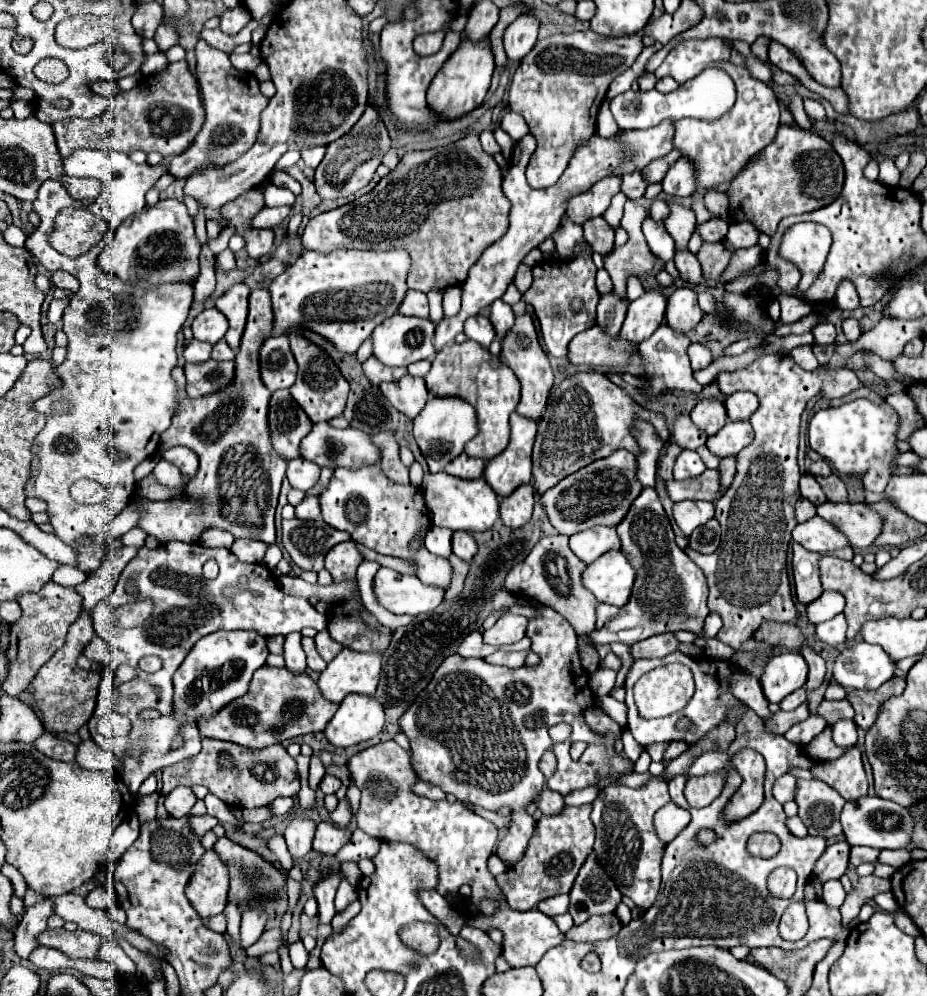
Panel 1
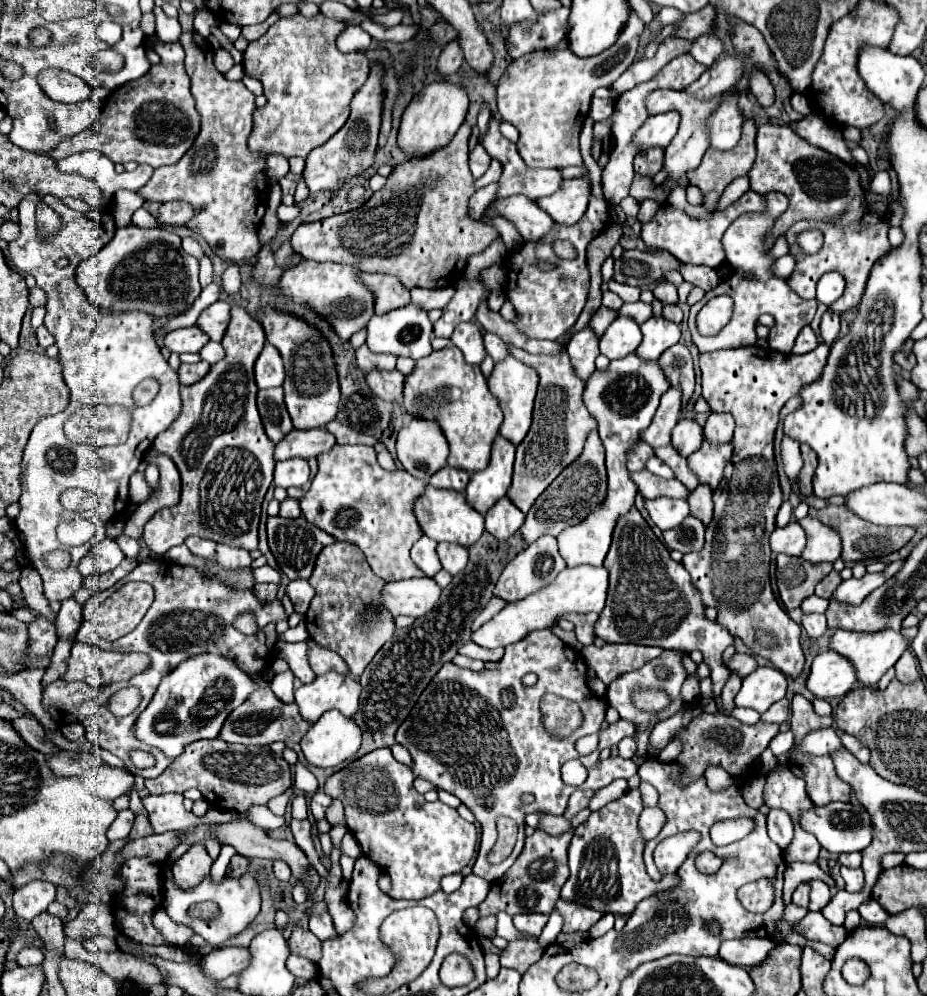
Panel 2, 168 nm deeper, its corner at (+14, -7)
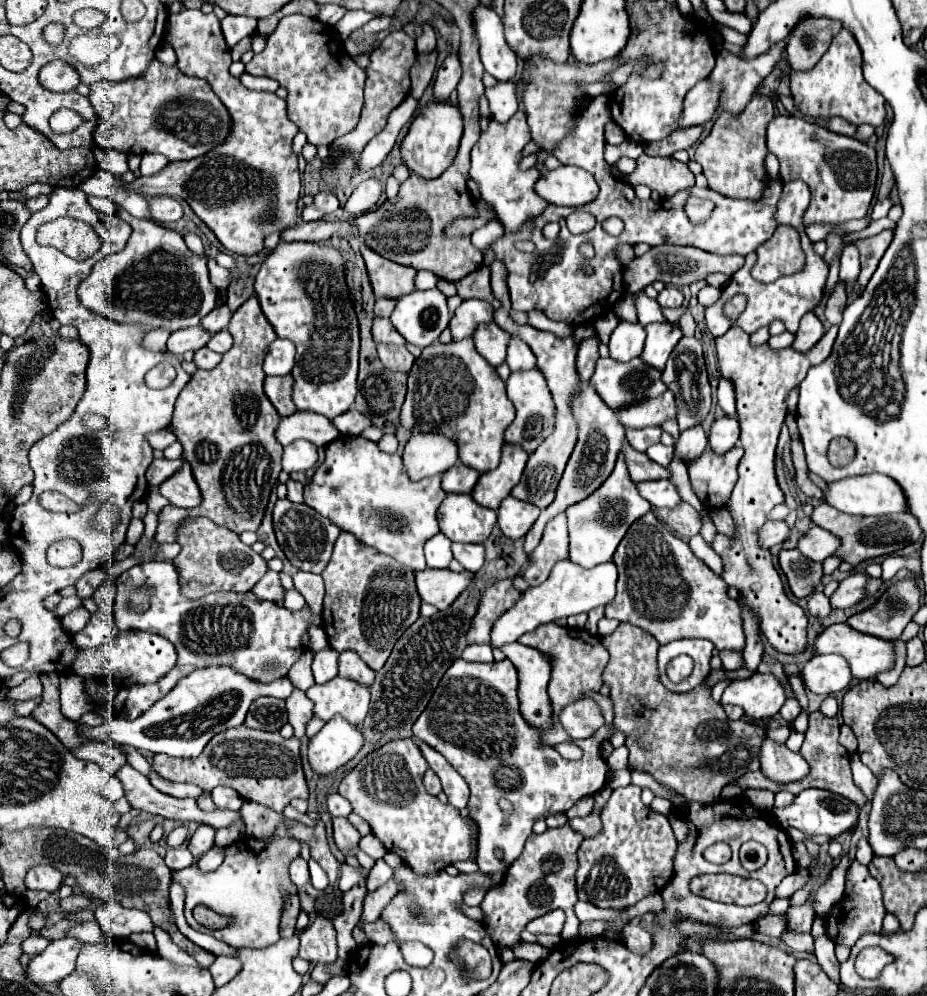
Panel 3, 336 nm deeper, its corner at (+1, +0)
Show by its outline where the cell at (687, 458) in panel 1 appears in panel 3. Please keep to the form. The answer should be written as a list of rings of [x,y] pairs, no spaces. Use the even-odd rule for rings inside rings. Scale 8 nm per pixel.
[[[654,444],[654,446],[650,446],[648,450],[646,450],[646,454],[654,460],[654,462],[658,462],[660,466],[668,466],[670,462],[672,462],[672,446],[664,446],[664,444]]]

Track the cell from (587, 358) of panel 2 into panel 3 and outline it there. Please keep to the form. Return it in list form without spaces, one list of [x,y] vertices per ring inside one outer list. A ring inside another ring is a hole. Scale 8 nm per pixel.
[[[590,336],[586,340],[582,340],[582,344],[578,346],[578,374],[584,382],[590,380],[590,376],[594,374],[596,368],[596,360],[600,358],[598,354],[598,336]]]

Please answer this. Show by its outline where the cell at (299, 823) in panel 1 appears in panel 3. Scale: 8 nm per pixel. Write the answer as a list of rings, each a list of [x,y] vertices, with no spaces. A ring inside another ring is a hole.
[[[296,858],[292,864],[290,864],[290,878],[292,878],[292,882],[300,888],[300,886],[304,886],[308,880],[310,880],[310,874],[308,874],[308,864],[306,864],[306,860],[304,858]]]

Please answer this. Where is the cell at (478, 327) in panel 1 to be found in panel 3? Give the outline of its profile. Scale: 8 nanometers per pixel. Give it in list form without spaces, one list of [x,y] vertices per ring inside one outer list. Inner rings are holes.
[[[488,322],[488,324],[480,324],[474,332],[474,344],[476,350],[492,364],[492,366],[500,366],[506,358],[506,344],[508,344],[508,332],[504,332],[502,328],[496,326],[496,322]]]

